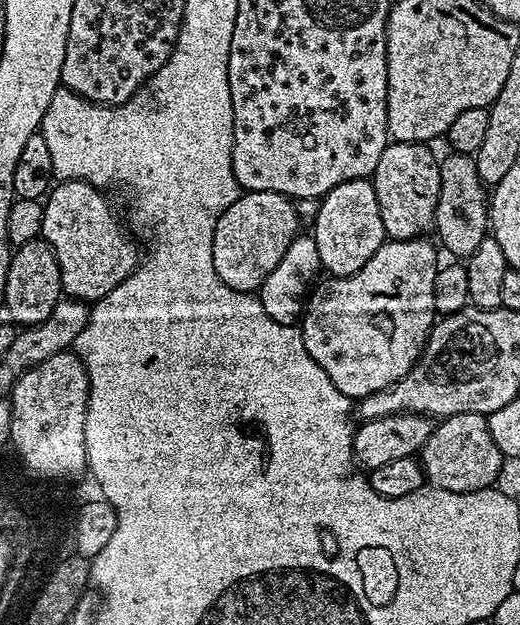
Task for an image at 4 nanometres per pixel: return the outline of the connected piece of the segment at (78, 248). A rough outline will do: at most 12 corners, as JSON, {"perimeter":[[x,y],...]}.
{"perimeter":[[56,182],[42,238],[88,305],[141,262],[100,188]]}

